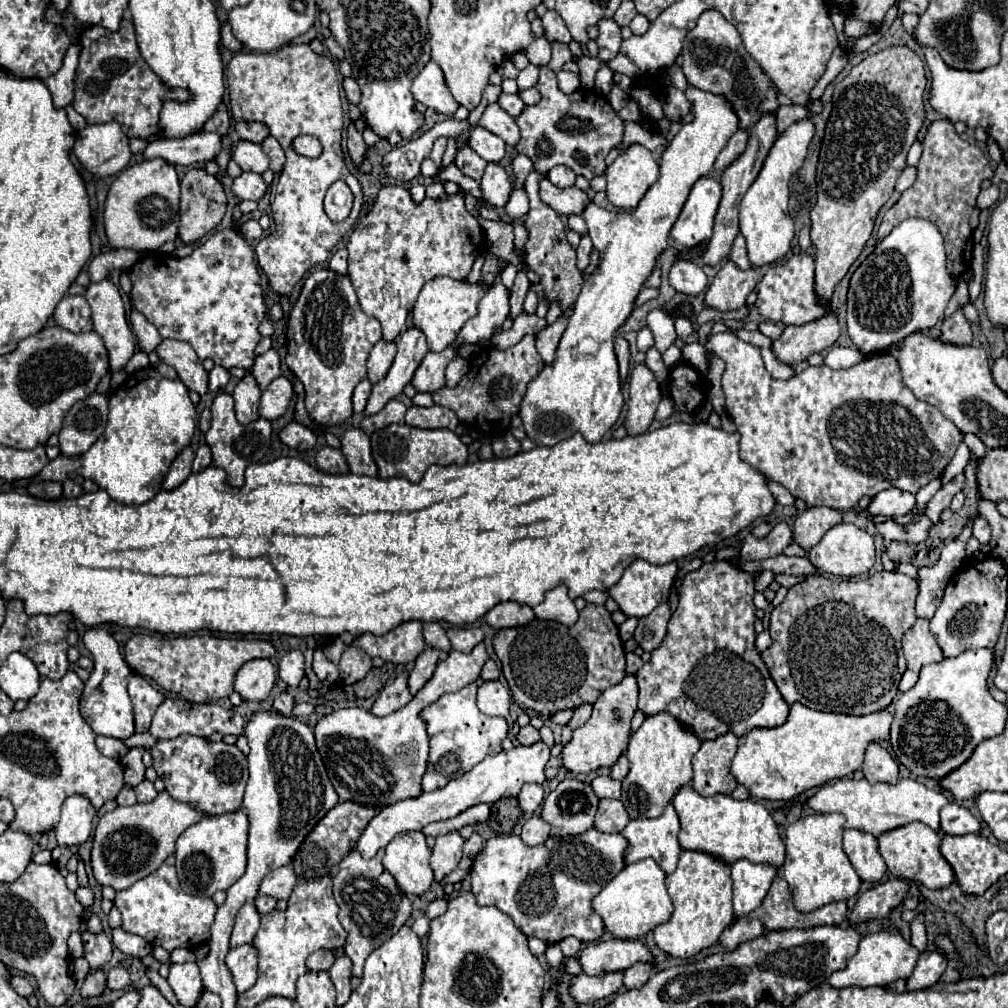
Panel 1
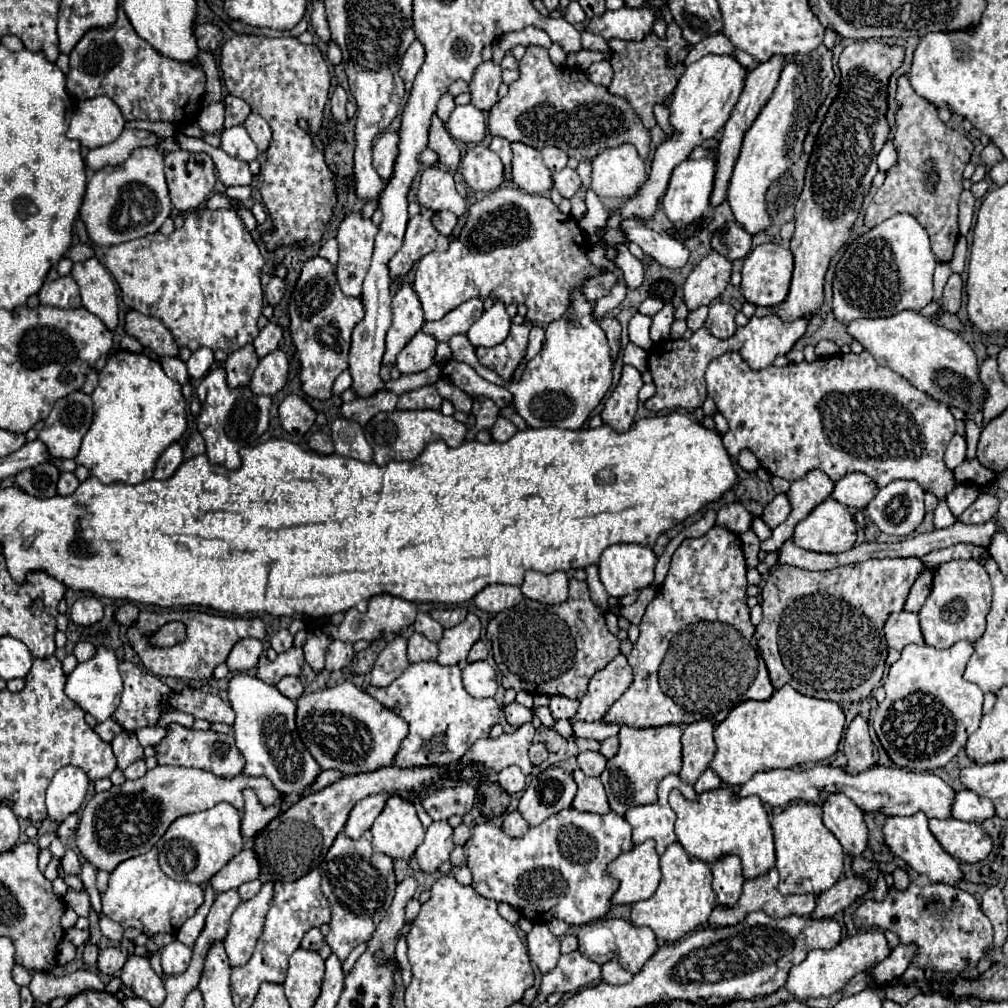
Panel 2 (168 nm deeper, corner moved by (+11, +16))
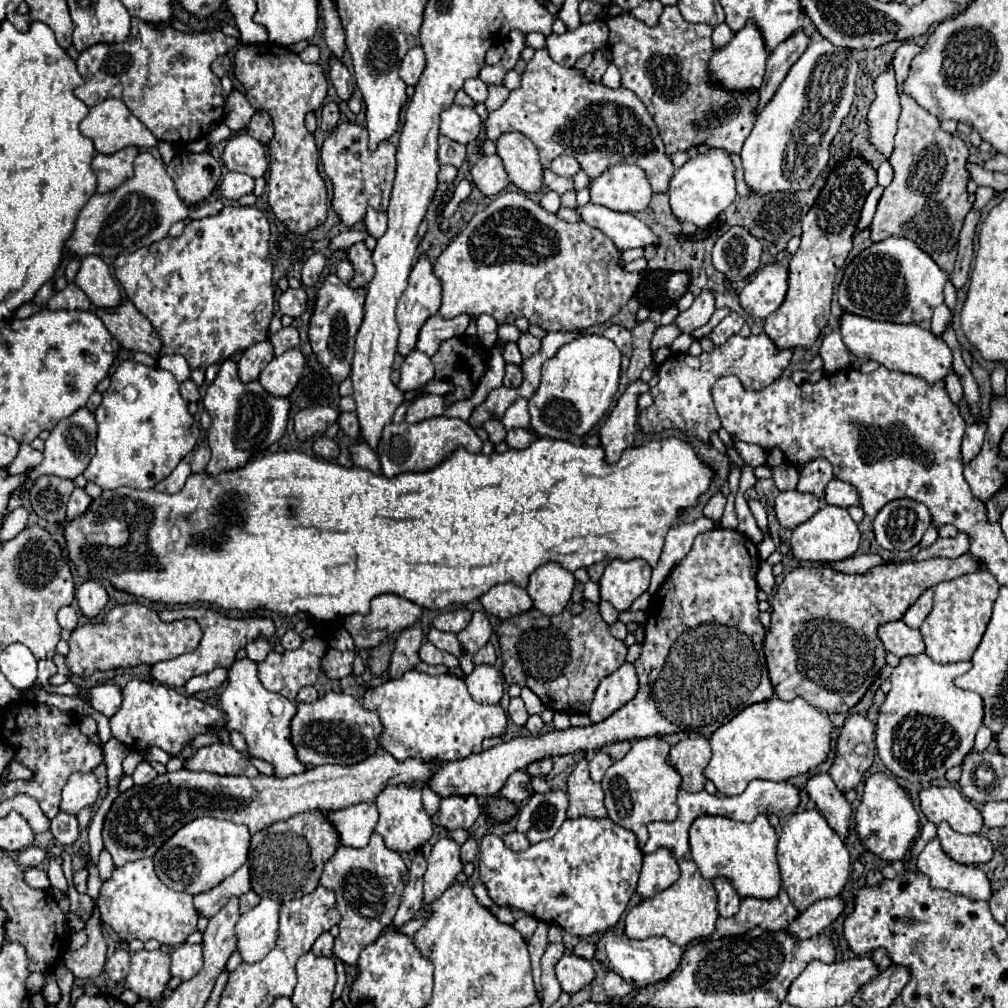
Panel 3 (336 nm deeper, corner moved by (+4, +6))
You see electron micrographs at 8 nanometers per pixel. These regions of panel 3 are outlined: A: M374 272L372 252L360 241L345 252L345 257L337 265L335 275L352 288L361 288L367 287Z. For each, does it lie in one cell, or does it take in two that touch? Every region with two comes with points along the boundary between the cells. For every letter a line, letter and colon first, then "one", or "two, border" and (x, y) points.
A: two, border (344, 257), (353, 266), (354, 271), (351, 279), (346, 282)

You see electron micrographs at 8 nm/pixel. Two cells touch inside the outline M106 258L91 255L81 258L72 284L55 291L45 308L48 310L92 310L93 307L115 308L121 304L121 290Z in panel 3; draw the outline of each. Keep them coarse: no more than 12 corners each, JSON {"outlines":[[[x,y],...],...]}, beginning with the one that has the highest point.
{"outlines":[[[81,258],[73,284],[93,307],[115,308],[121,290],[106,258]],[[76,284],[55,291],[48,310],[92,310]]]}

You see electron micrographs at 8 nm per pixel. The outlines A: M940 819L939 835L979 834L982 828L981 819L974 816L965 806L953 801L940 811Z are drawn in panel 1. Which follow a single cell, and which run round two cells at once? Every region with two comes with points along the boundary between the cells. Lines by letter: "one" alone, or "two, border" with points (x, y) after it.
A: one

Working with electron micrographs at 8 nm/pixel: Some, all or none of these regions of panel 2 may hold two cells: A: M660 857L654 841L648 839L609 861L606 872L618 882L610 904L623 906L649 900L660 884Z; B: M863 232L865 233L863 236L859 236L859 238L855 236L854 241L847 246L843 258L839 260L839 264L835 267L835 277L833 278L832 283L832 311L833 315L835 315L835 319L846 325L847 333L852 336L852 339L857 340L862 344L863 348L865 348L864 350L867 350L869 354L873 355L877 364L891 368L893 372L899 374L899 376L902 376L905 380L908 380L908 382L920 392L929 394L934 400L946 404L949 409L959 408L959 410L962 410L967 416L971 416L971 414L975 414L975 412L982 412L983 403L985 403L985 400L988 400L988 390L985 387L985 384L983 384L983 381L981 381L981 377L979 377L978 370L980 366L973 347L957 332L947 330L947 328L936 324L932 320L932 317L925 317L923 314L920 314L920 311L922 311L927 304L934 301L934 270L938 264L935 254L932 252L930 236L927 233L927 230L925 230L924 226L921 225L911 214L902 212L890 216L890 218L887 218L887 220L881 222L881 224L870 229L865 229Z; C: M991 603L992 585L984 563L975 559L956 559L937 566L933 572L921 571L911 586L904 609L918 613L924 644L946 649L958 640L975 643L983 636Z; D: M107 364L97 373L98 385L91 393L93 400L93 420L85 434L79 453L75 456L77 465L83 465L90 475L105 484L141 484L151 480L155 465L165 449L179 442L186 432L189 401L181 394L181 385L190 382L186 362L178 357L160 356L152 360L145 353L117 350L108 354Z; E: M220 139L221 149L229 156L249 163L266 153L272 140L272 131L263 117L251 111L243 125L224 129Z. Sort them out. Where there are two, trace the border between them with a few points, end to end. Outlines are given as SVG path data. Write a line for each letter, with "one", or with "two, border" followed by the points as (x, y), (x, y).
A: one
B: two, border (919, 312), (913, 309), (903, 309), (885, 317), (854, 319), (846, 325)
C: two, border (933, 572), (930, 591), (918, 612)
D: two, border (158, 359), (157, 362), (160, 367), (180, 385)
E: two, border (243, 125), (256, 146), (259, 155)

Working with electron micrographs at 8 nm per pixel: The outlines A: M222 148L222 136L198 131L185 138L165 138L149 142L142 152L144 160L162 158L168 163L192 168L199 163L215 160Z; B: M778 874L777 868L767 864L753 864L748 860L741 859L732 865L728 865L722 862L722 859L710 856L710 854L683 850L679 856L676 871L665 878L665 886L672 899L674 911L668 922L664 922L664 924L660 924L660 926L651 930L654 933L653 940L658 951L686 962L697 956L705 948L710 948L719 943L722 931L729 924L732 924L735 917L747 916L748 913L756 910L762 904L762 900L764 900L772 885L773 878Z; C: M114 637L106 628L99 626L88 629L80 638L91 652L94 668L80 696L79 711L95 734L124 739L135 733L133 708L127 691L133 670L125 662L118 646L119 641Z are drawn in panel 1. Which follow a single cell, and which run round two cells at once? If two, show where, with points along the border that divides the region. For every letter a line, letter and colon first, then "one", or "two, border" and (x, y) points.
A: one
B: two, border (731, 865), (729, 867), (732, 882), (731, 902), (735, 916)
C: one

